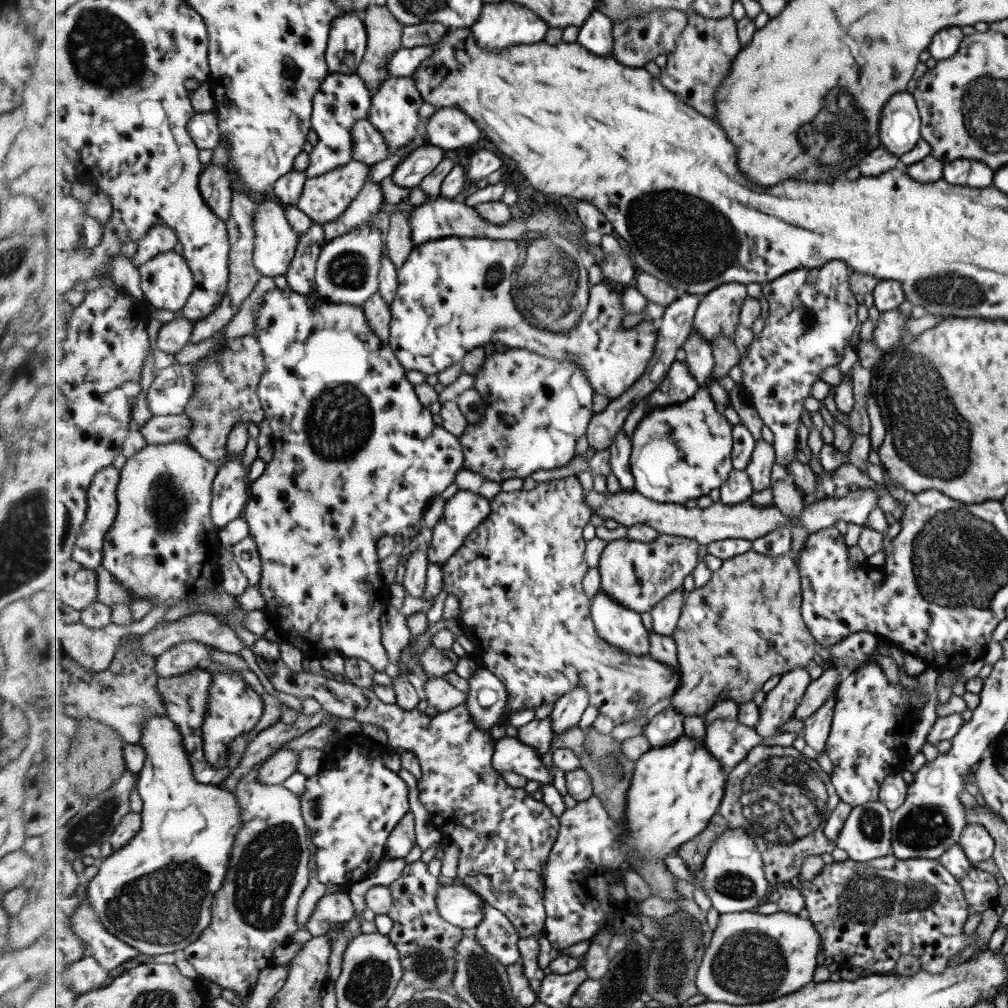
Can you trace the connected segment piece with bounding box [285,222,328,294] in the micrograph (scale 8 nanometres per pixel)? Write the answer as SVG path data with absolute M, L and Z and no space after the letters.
M314 225L300 237L296 255L290 262L286 274L287 284L298 293L311 294L316 290L316 264L326 240L324 225Z

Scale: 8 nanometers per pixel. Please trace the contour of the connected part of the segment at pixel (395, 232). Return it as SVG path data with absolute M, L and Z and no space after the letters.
M400 211L390 214L390 223L389 232L386 234L386 250L399 270L416 247L412 237L412 224Z

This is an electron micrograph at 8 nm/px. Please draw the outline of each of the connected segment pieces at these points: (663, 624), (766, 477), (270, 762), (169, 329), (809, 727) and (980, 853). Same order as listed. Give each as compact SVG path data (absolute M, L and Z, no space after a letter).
M679 588L671 596L667 596L657 603L650 612L653 618L652 630L662 635L671 636L678 627L685 602L685 590Z
M762 437L756 438L756 442L756 449L746 468L753 483L754 493L762 492L772 486L774 480L771 480L771 470L777 461L774 444L763 440Z
M292 748L279 749L269 757L260 770L260 781L268 784L283 784L289 776L297 772L299 752Z
M184 316L162 324L158 332L156 346L166 353L175 356L175 354L183 350L190 342L195 326L196 324L193 324L193 322Z
M835 696L826 698L823 704L804 722L805 744L815 752L824 753L825 741L830 729Z
M965 824L957 842L970 863L983 862L992 856L994 840L980 824Z

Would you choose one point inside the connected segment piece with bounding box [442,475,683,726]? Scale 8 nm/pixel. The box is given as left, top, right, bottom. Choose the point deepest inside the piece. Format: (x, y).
(519, 577)

